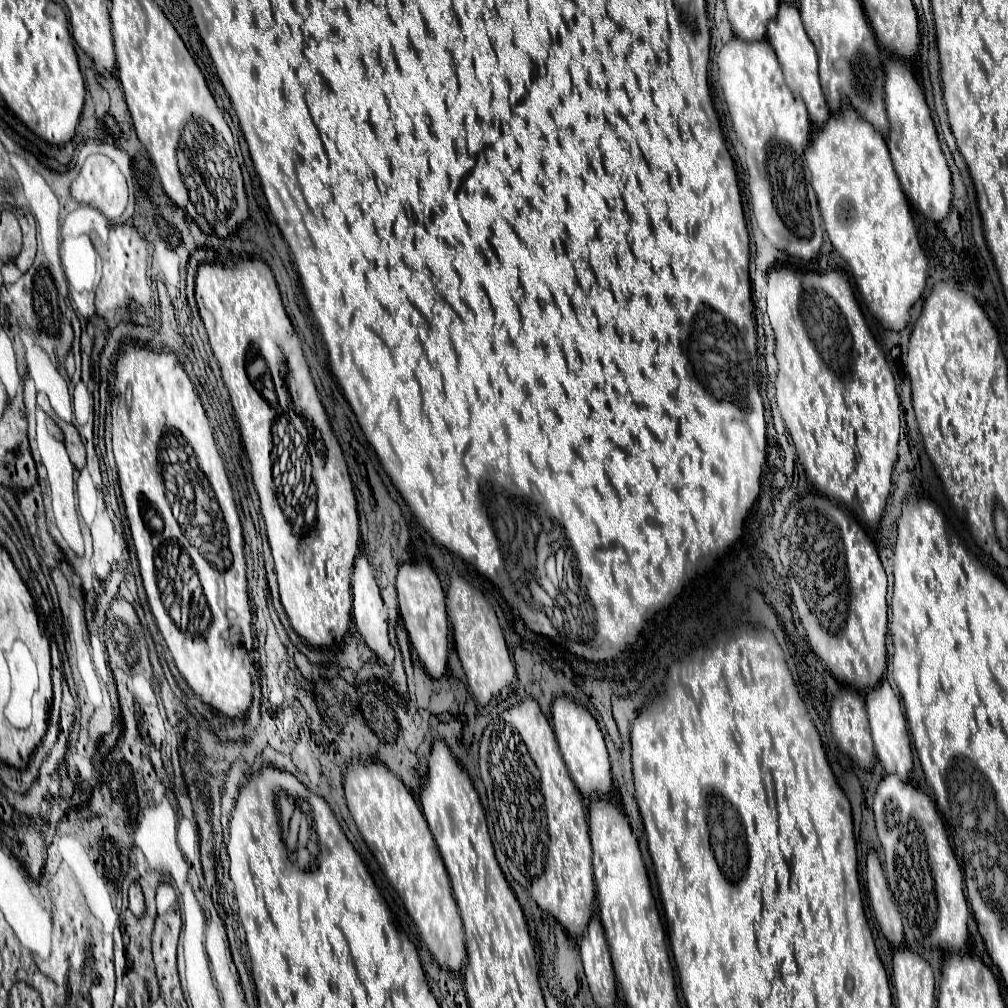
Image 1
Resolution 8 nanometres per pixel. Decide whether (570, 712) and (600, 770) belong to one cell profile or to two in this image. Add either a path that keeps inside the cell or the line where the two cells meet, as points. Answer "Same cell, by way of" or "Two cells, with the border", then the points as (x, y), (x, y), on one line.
Same cell, by way of (594, 769)

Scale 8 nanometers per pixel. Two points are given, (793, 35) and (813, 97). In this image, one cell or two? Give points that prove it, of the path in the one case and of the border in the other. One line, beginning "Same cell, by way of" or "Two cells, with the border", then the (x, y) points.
Same cell, by way of (800, 77)

